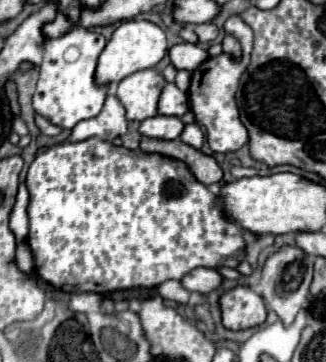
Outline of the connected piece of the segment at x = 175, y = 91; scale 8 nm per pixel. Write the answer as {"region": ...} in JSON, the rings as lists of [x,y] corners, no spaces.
{"region":[[[167,84],[159,98],[159,114],[181,118],[189,110],[189,96],[175,84]]]}

